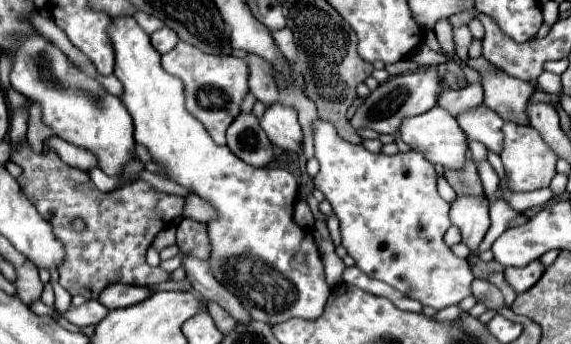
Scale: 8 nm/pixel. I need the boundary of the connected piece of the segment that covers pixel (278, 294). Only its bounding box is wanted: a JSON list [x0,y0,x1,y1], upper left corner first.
[108,16,328,324]

